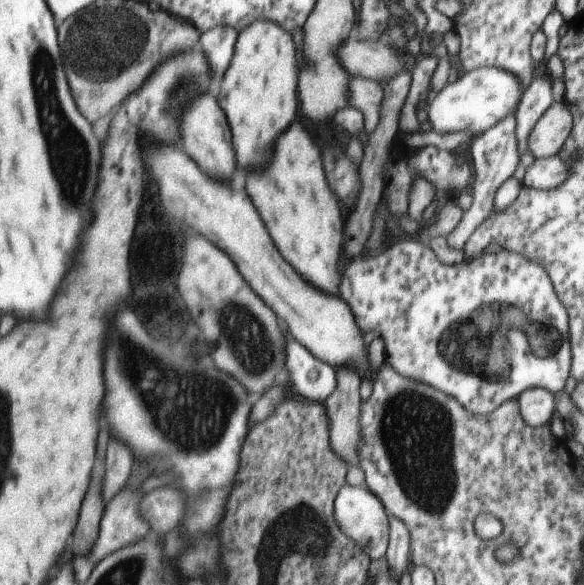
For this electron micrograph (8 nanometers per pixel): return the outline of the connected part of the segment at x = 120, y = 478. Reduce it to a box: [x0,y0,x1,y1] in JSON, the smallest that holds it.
[102,441,134,505]

